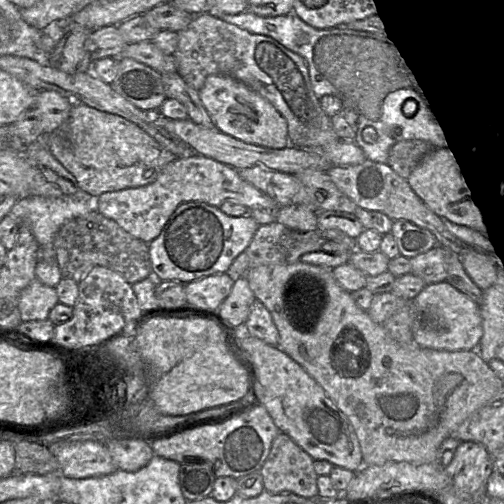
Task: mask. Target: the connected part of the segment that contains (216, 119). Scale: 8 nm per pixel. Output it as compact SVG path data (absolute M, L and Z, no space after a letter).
M210 75L198 92L215 127L223 133L269 148L280 149L290 145L286 119L266 98L243 82L228 75Z

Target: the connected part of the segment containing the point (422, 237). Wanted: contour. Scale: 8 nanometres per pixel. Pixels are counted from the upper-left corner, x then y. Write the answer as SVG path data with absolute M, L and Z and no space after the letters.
M405 219L394 220L391 233L400 254L408 258L425 253L438 244L436 237L429 229Z

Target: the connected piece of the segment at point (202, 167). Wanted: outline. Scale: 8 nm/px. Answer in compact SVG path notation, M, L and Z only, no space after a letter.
M195 152L177 157L168 163L152 183L104 192L94 199L93 204L100 214L114 220L133 237L149 244L161 233L169 217L180 204L201 201L219 208L227 199L232 199L248 209L278 206L270 196L245 181L237 169Z

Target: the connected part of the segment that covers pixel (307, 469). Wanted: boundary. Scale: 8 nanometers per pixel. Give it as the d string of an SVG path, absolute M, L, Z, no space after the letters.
M279 432L274 438L269 454L260 469L264 490L272 494L293 493L304 498L318 497L317 473L313 467L314 459L299 447L287 434Z

